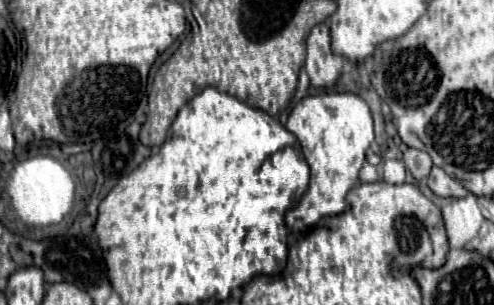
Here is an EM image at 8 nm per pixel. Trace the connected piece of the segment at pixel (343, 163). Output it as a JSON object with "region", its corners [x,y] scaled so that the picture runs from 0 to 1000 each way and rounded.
{"region":[[[646,308],[597,341],[577,420],[601,446],[630,557],[617,636],[601,675],[577,695],[577,734],[585,761],[617,761],[654,708],[678,708],[698,689],[698,643],[719,610],[739,498],[755,466],[755,387],[743,334],[723,308]]]}

